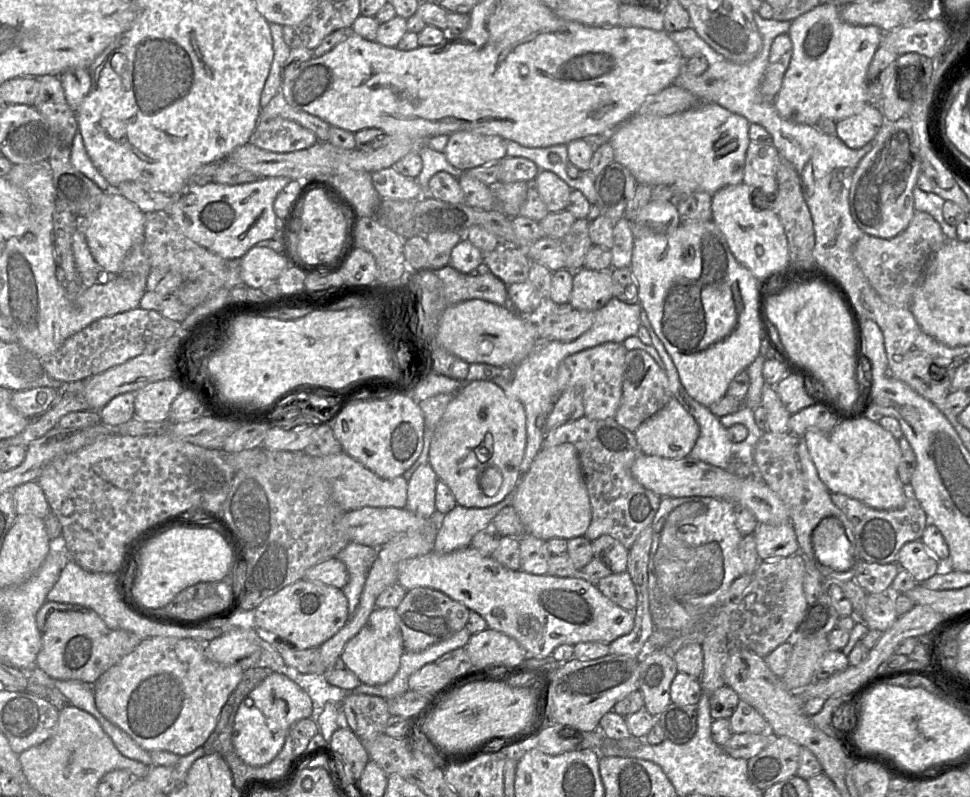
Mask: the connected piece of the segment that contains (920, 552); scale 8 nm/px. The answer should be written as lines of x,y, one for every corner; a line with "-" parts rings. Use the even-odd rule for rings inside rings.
921,540
904,544
898,552
895,563
908,571
917,583
922,583
936,574
954,571
948,560
942,565

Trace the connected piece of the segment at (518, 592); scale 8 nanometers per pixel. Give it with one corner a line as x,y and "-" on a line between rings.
471,546
447,554
432,551
426,555
402,561
398,568
398,583
407,591
419,587
438,590
460,602
470,611
482,616
488,628
515,639
526,650
527,658
546,658
561,644
575,645
579,642
610,644
613,640
631,632
635,622
633,610
626,610
611,601
596,585
581,575
559,577
510,570
491,556
483,556

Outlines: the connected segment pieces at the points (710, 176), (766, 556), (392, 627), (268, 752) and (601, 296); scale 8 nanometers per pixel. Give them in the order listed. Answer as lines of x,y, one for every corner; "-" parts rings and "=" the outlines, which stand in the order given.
712,102
698,105
668,116
634,114
617,128
610,137
614,162
625,166
637,184
655,187
667,184
675,188
677,199
695,192
707,192
711,196
718,190
743,182
745,159
748,146
750,122
742,115
733,113
=
758,523
754,536
760,561
770,561
799,553
799,544
791,523
771,525
=
376,607
365,626
346,644
339,664
353,672
363,684
382,685
398,671
403,653
403,637
396,610
=
272,672
241,702
232,732
232,743
242,761
252,767
270,763
281,751
291,726
312,714
310,696
287,676
=
585,267
573,271
573,287
569,303
573,309
596,311
606,305
613,298
612,270
590,270

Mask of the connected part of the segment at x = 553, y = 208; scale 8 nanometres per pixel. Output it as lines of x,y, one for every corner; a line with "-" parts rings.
539,171
531,184
536,188
549,213
565,210
572,189
556,174

